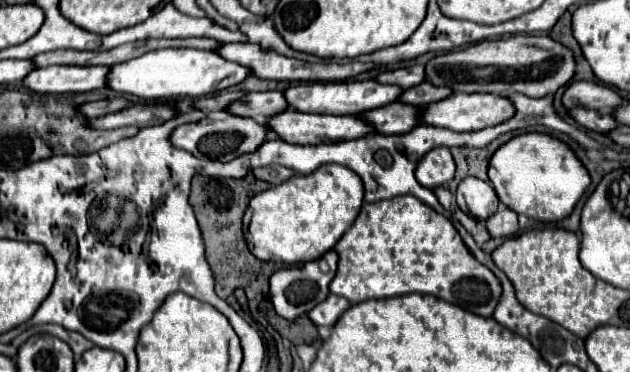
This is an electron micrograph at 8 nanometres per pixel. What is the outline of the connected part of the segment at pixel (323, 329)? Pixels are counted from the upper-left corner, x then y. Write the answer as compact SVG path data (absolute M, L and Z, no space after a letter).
M328 295L328 299L320 305L316 305L308 317L316 323L320 337L329 337L336 321L342 317L342 313L350 307L350 301L338 295Z

